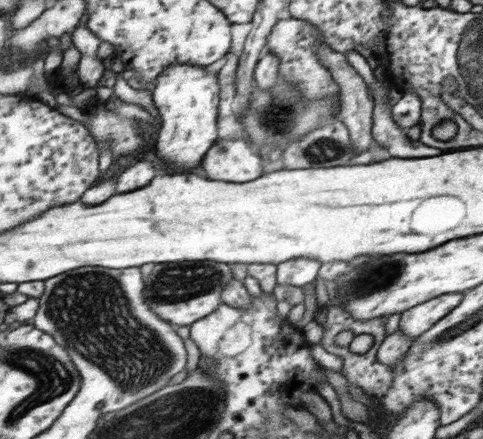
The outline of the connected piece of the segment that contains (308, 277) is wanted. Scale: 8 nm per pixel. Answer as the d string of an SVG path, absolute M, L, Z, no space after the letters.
M296 258L279 265L278 284L291 284L294 286L306 286L316 281L320 276L324 263L318 259Z

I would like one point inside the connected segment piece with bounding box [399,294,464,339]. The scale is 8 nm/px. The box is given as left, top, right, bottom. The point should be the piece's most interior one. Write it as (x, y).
(414, 323)

